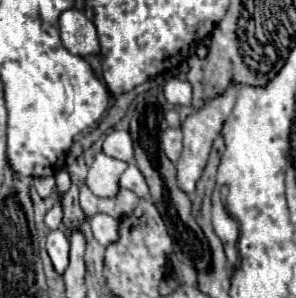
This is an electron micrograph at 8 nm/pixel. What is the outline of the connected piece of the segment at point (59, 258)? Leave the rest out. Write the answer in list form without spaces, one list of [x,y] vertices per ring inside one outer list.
[[[52,230],[48,234],[48,240],[46,240],[46,250],[48,250],[48,256],[52,260],[54,270],[58,274],[64,274],[64,270],[68,268],[68,250],[70,250],[66,234],[60,230]]]

